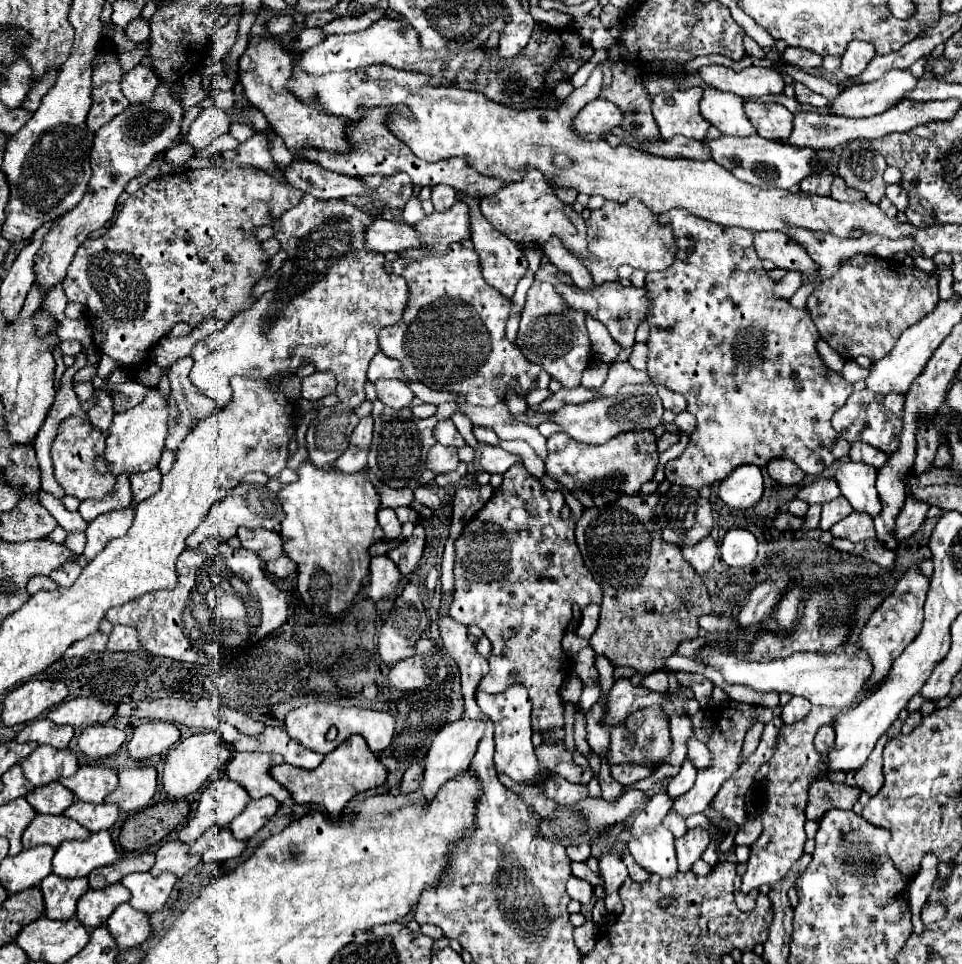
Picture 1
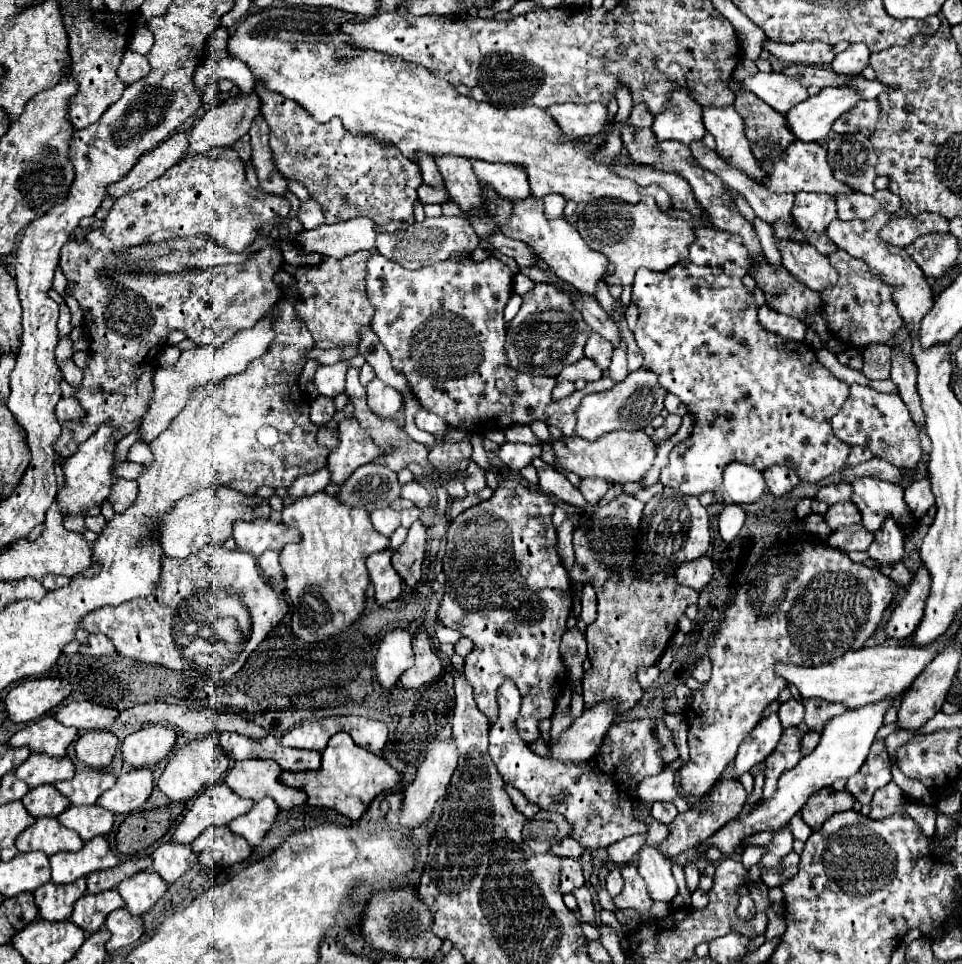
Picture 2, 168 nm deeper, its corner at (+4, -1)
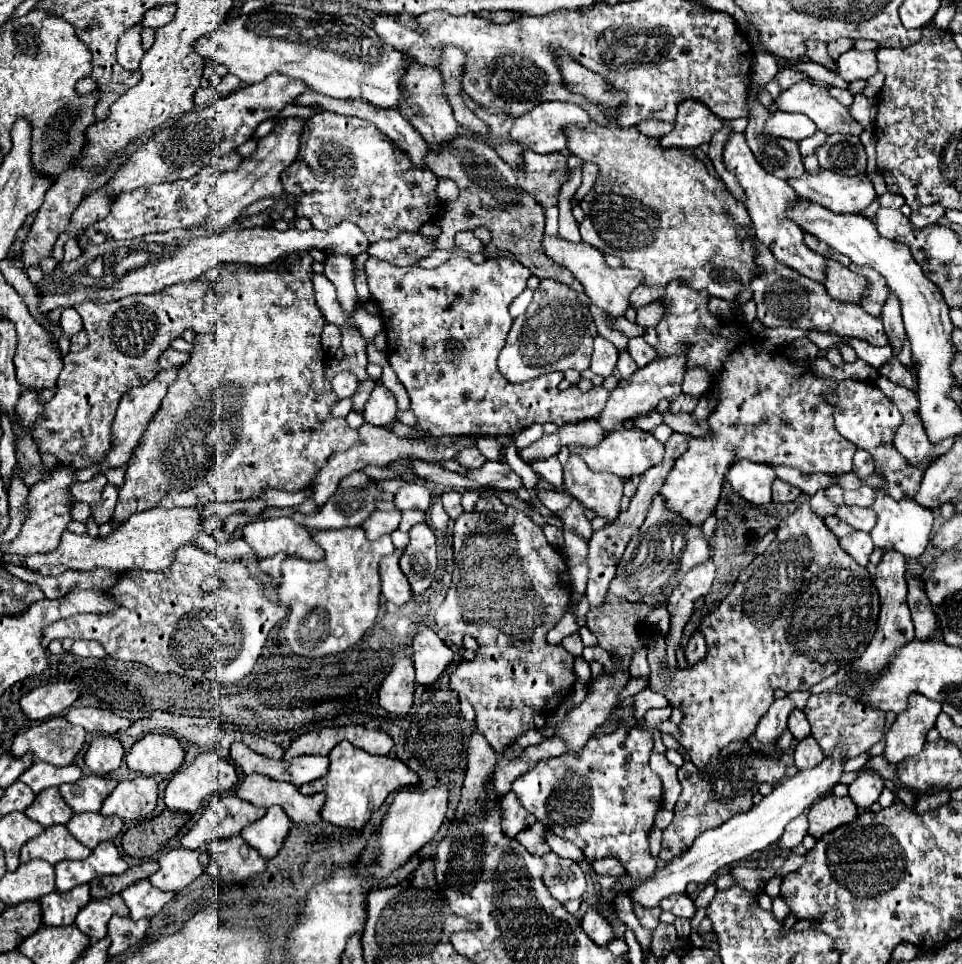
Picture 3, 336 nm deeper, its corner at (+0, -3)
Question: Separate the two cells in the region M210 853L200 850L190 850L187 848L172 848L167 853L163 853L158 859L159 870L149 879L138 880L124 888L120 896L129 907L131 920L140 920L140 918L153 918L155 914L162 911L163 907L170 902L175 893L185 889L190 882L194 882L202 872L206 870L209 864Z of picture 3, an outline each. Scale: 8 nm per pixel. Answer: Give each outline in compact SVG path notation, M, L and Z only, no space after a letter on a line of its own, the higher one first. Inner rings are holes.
M172 848L158 859L159 870L148 879L158 890L177 893L194 882L209 864L210 853L187 848Z
M148 879L138 880L124 888L121 898L129 907L131 920L153 918L175 896L174 892L158 890Z

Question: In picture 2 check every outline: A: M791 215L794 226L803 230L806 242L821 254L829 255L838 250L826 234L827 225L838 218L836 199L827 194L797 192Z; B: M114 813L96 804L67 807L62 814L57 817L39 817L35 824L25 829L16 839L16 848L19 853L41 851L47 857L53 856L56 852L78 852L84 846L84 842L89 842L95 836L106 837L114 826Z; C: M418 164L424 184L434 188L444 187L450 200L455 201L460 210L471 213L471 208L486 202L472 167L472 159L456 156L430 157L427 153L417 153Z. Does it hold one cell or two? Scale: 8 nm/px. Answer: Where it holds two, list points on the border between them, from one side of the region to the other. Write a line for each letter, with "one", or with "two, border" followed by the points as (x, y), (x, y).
A: one
B: two, border (57, 817), (56, 819), (62, 825), (71, 829), (83, 843)
C: two, border (434, 157), (436, 168), (440, 173), (444, 186)

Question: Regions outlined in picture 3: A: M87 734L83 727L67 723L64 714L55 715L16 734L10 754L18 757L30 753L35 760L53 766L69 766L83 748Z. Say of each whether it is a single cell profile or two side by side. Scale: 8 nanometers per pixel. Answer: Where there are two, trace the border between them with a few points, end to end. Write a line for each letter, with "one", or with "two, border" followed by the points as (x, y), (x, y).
A: one

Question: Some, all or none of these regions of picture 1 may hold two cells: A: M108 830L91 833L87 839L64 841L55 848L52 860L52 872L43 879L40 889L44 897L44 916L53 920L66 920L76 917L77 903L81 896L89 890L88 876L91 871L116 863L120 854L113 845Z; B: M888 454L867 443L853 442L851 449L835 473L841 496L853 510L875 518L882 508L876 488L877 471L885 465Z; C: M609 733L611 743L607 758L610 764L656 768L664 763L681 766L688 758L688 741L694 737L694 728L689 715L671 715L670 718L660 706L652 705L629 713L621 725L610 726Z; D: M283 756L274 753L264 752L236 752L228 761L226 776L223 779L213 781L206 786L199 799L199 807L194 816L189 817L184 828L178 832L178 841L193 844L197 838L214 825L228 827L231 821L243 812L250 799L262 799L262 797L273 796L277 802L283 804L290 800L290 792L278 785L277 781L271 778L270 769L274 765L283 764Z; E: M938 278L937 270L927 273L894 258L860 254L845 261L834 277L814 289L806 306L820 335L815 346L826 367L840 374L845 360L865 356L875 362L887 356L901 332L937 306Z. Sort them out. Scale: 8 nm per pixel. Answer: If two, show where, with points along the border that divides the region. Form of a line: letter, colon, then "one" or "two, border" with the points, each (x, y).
A: two, border (52, 872), (66, 878), (82, 876), (87, 878)
B: two, border (847, 459), (864, 462), (878, 469)
C: two, border (670, 718), (668, 728), (671, 749), (666, 757), (666, 762)
D: two, border (226, 776), (237, 782), (250, 798)
E: two, border (819, 337), (825, 340), (845, 359)

